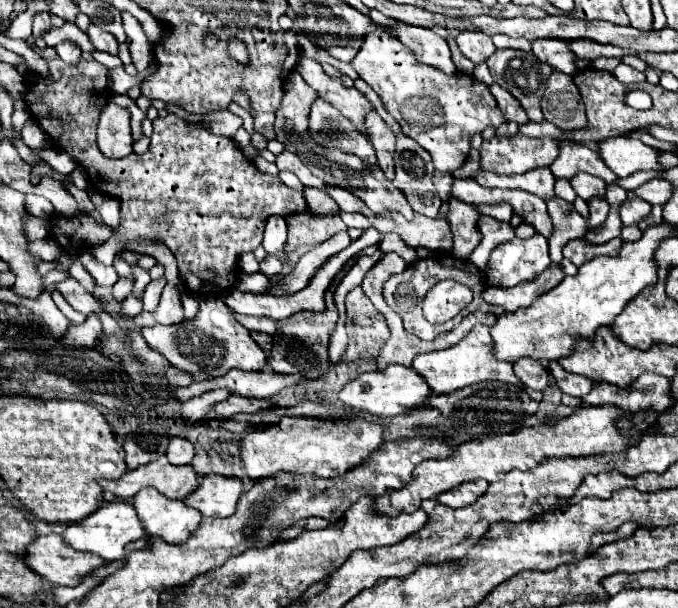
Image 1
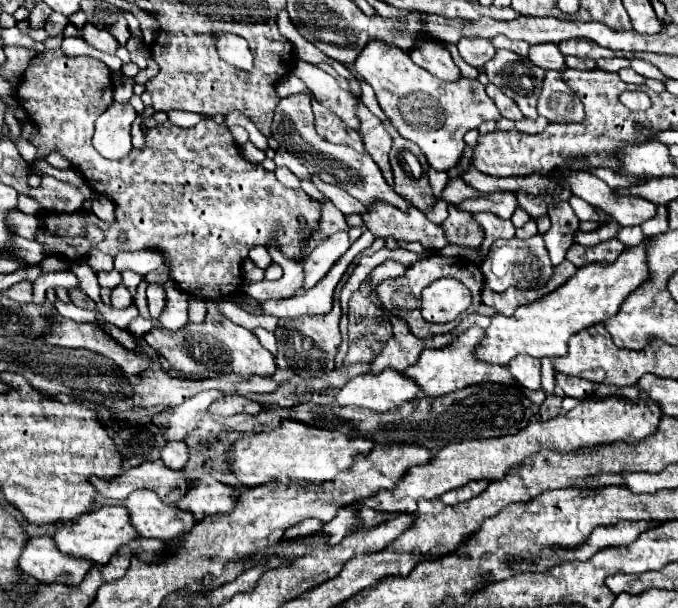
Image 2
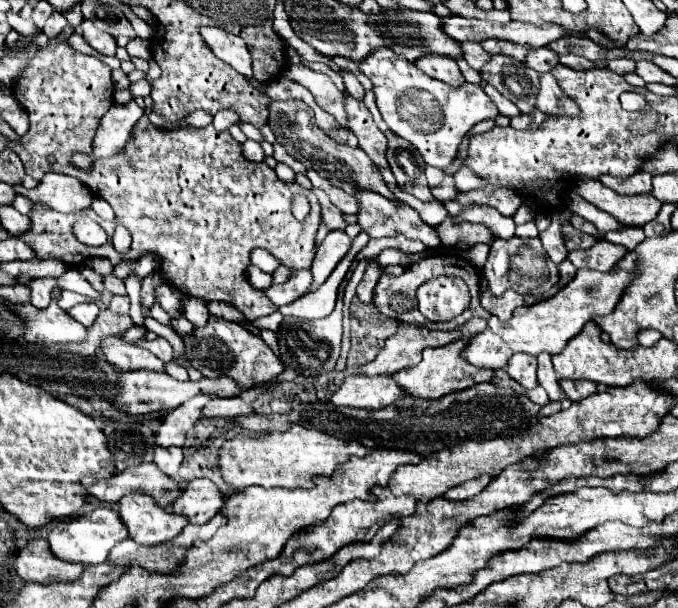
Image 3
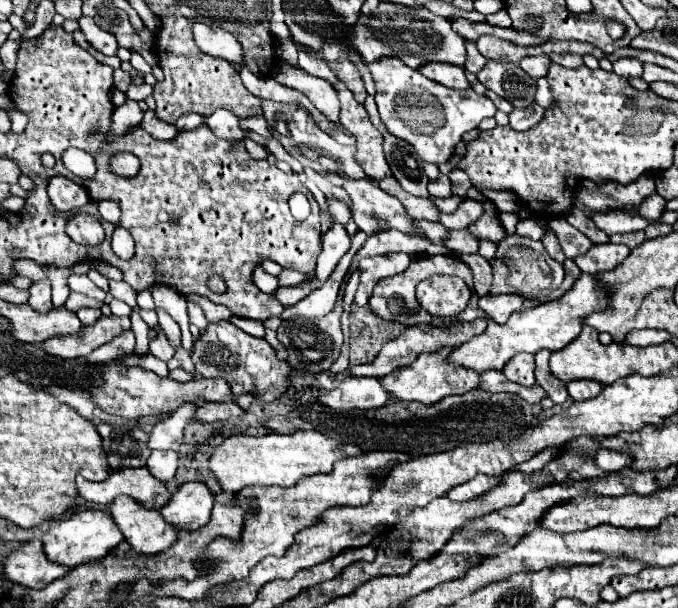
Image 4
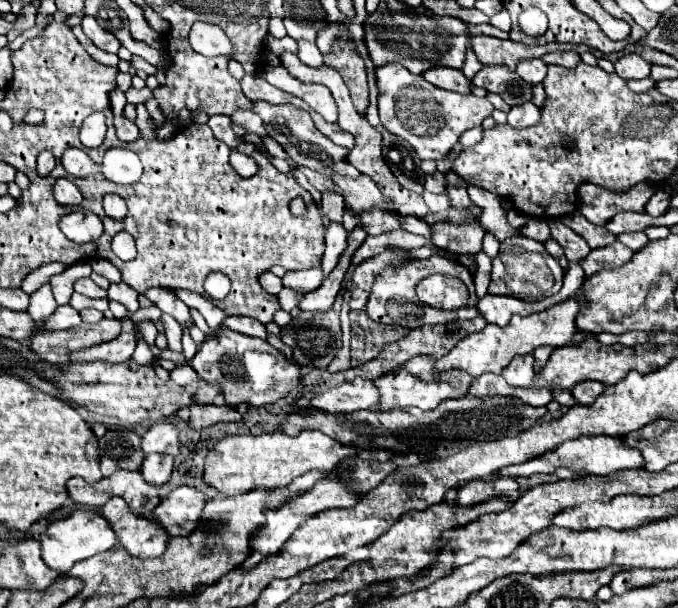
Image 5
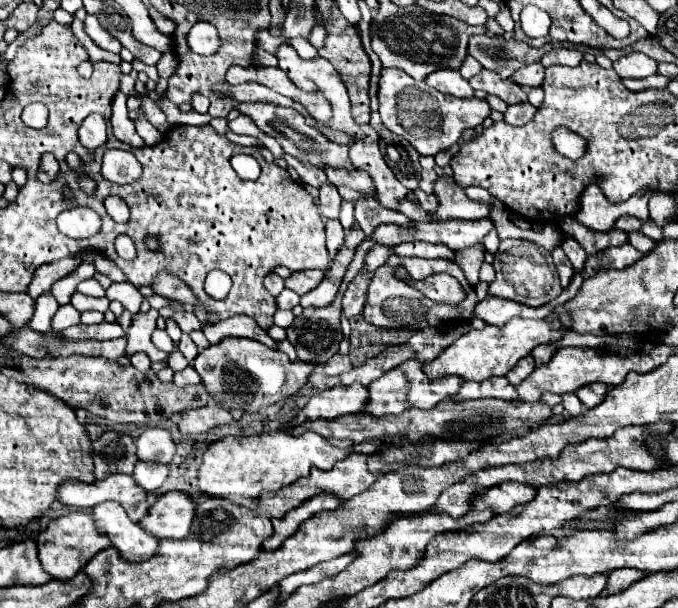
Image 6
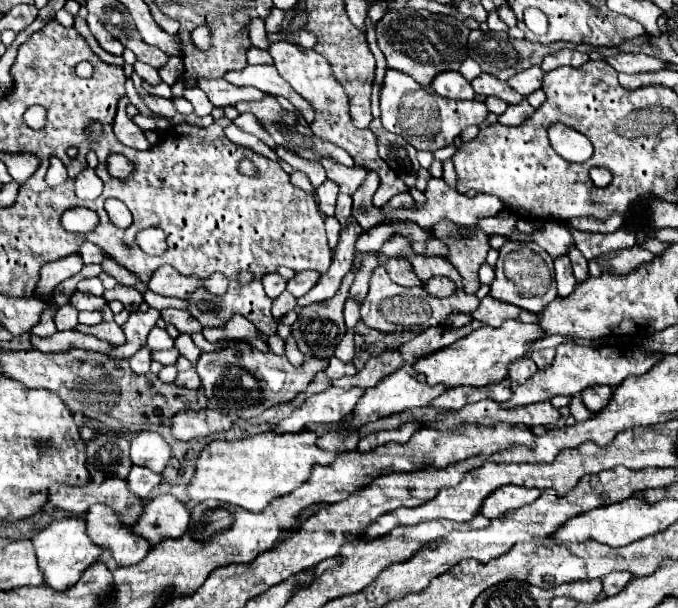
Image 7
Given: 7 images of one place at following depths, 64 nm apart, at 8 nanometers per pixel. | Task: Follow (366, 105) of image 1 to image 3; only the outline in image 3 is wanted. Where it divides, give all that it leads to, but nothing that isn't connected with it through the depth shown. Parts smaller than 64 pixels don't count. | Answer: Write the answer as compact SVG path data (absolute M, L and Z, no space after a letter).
M288 64L284 76L308 88L316 98L316 104L328 114L332 114L340 126L348 124L348 116L344 116L344 92L334 86L328 74L314 72L304 64Z

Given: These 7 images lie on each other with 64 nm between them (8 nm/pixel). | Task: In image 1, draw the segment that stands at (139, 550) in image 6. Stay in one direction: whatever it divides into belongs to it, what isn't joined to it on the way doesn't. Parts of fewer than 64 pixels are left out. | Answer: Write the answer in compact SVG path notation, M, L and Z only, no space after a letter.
M156 488L140 490L134 496L132 504L134 504L146 532L152 536L160 536L168 544L182 544L184 540L188 540L188 536L192 536L192 532L196 532L196 528L200 526L200 520L204 518L204 516L200 516L200 512L196 512L196 508L188 508L182 500L168 500L164 494L156 492Z

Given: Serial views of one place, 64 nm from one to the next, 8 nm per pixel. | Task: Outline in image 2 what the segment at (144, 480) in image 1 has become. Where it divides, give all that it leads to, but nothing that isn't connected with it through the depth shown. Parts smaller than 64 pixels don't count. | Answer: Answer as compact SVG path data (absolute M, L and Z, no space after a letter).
M162 460L144 462L138 468L126 470L112 480L102 480L92 476L90 482L106 498L126 500L134 490L148 488L154 490L166 504L176 504L176 500L180 500L180 496L184 496L184 492L188 492L190 488L184 470L166 468Z

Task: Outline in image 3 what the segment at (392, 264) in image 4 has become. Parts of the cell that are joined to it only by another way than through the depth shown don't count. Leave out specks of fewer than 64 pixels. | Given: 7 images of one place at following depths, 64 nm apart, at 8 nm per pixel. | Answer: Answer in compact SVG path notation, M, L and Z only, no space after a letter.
M368 266L368 270L366 270L366 274L364 274L364 278L362 278L362 282L358 284L358 298L362 300L362 302L370 302L372 300L372 294L374 294L374 286L376 286L376 282L378 282L378 278L380 278L380 266Z

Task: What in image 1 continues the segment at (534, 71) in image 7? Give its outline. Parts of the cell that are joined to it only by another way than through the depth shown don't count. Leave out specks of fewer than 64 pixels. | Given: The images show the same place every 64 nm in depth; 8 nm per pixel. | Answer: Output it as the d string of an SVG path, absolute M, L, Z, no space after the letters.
M544 38L544 40L534 40L532 42L532 52L540 62L548 62L556 70L564 74L576 72L576 56L570 50L568 40L560 38Z

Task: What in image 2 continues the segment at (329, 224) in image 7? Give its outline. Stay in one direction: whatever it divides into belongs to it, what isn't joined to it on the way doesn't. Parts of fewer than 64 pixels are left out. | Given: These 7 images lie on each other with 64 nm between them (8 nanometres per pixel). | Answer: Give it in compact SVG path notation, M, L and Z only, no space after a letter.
M336 232L324 242L320 242L306 260L302 260L304 266L304 282L302 290L310 290L330 268L332 264L350 248L350 238L348 232Z

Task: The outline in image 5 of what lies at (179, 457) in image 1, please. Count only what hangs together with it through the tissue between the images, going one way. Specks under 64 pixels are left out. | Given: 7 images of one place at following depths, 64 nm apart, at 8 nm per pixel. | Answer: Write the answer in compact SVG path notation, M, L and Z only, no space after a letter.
M152 454L146 456L142 462L142 474L144 480L156 486L162 486L170 480L172 470L174 470L174 456L164 456L164 454Z

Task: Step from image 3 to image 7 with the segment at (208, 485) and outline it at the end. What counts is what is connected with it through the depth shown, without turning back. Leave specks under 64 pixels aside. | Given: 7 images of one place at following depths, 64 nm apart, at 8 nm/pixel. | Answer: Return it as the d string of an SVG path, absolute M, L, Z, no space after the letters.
M162 494L144 506L140 520L132 528L150 544L158 544L164 538L182 536L184 528L188 528L188 522L190 510L186 504L172 494Z

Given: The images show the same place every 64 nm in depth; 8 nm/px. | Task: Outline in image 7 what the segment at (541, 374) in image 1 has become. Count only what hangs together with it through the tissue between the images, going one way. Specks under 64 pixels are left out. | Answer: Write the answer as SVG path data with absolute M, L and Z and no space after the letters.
M522 356L520 360L514 360L514 362L508 366L508 378L510 378L512 382L522 384L522 382L526 382L536 370L538 370L538 368L536 368L534 360L532 360L530 356Z

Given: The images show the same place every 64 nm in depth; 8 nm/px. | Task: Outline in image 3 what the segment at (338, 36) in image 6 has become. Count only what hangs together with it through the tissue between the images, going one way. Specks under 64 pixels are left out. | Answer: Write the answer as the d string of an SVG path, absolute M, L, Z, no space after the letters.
M344 70L344 72L342 72L342 78L344 78L344 84L346 84L346 92L348 92L352 98L362 100L362 98L364 98L364 88L362 88L362 84L356 80L356 76Z

